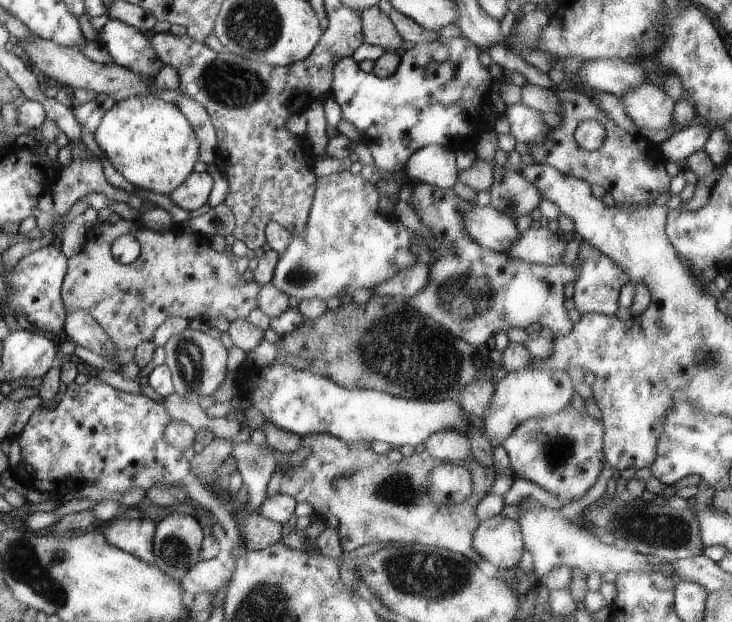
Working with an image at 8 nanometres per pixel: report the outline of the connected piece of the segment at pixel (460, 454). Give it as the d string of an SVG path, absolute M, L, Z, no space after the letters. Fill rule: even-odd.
M440 431L424 443L425 451L442 462L464 464L473 456L472 443L466 434L460 431Z

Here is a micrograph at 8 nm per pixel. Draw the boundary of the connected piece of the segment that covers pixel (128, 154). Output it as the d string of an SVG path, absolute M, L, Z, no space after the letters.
M150 95L149 97L130 97L123 101L116 101L98 122L95 132L96 142L104 152L110 164L130 182L137 191L144 189L160 194L170 194L189 178L198 162L198 137L178 105L168 104L163 99Z

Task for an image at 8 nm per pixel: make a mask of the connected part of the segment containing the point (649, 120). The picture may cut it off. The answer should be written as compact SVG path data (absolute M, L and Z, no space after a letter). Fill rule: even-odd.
M646 81L619 98L628 116L639 129L668 130L674 127L675 100L667 92Z

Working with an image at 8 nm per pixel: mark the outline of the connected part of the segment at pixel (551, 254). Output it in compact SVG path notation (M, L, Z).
M530 227L525 233L521 234L521 237L509 248L509 250L506 250L504 254L509 257L516 257L520 260L525 260L529 263L557 265L561 262L562 256L564 256L564 247L568 243L564 241L563 236L563 233L554 233L550 231L548 227Z

